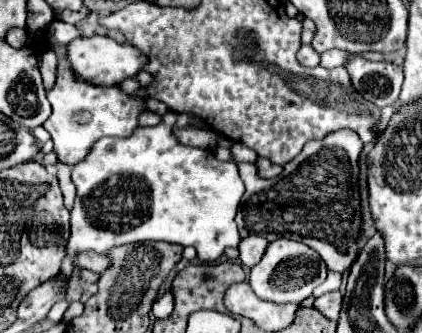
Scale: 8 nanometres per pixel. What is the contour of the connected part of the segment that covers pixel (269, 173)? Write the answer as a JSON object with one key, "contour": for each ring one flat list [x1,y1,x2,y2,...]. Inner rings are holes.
{"contour":[[263,157,257,159,257,167,259,167,261,177,275,177,275,175,279,175,283,171,283,167,277,167,277,165,273,165,271,161,267,161]]}

